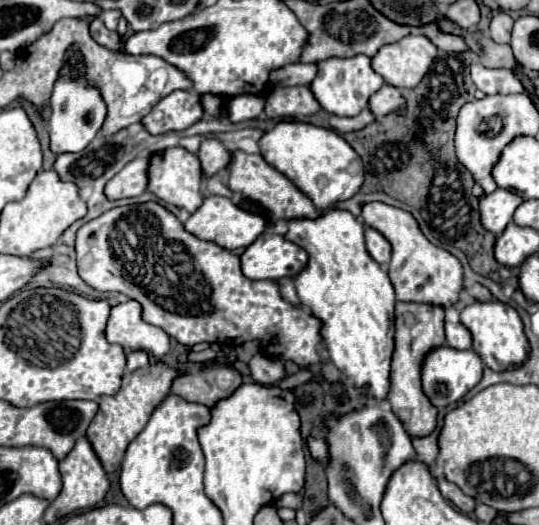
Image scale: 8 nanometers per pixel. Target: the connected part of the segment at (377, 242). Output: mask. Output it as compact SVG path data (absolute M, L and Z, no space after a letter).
M366 228L364 236L366 236L366 250L368 250L368 254L380 266L386 266L390 262L390 242L374 228Z

